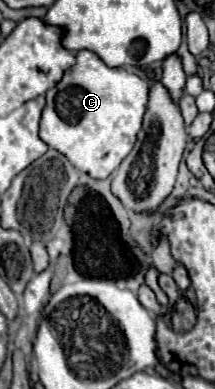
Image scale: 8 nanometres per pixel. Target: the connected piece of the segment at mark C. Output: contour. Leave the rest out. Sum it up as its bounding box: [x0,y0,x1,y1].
[39,50,149,178]

